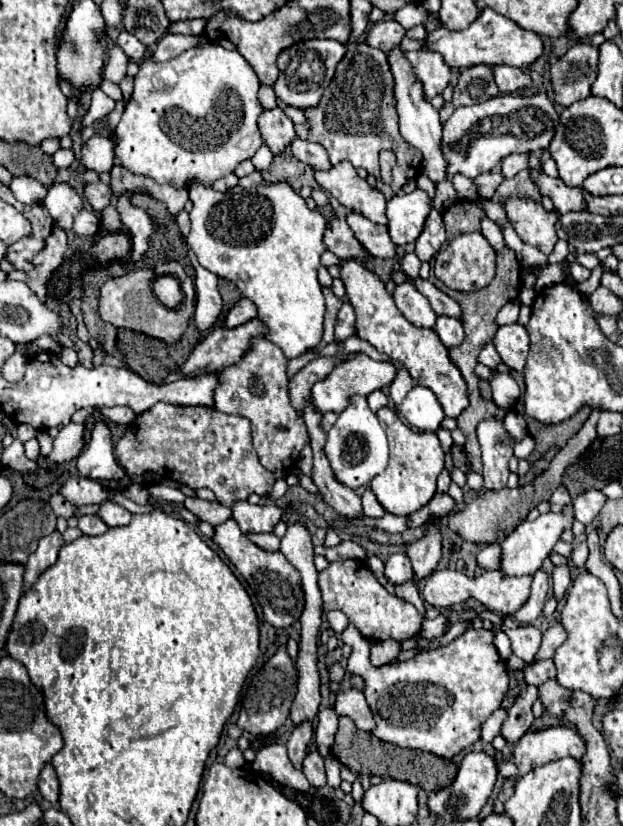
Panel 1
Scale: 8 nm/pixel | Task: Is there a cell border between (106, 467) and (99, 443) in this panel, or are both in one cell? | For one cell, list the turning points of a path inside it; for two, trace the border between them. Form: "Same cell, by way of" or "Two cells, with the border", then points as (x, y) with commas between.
Same cell, by way of (99, 455)

